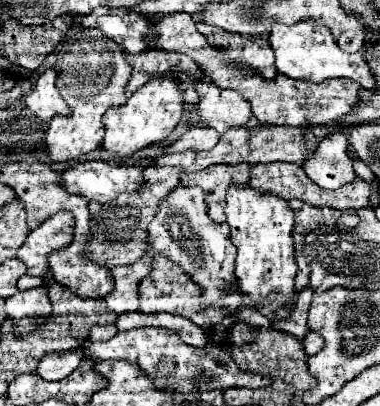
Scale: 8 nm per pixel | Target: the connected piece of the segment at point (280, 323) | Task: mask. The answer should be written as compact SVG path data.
M307 286L299 292L299 298L297 298L297 306L293 308L291 316L285 318L285 320L273 320L271 328L273 330L281 330L281 332L287 332L287 334L293 334L295 338L305 338L309 334L309 328L307 328L307 312L309 312L309 302L313 298L313 290Z

